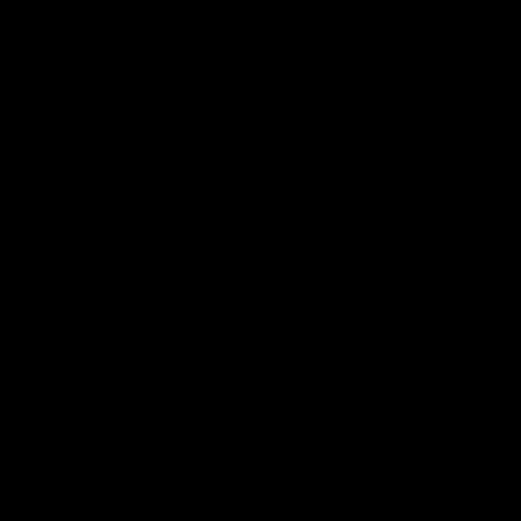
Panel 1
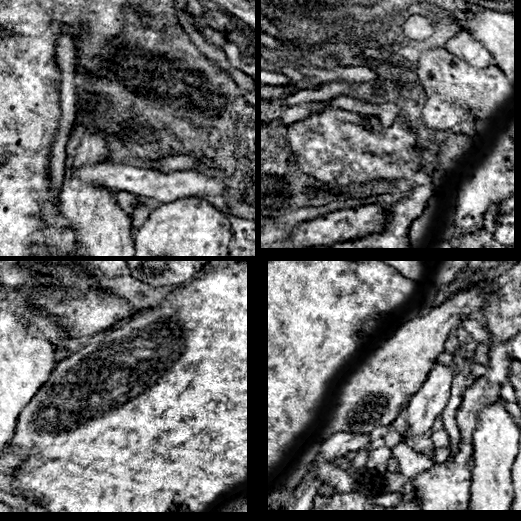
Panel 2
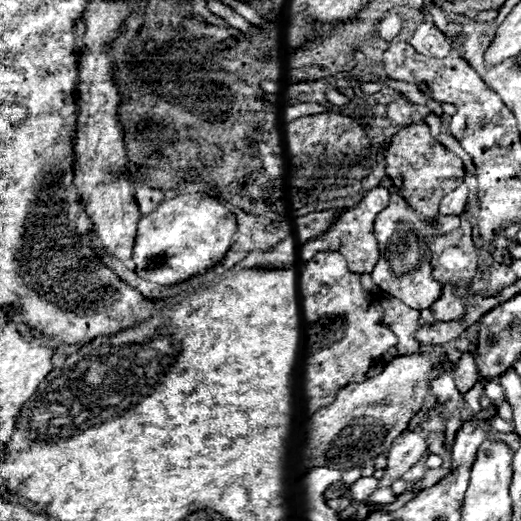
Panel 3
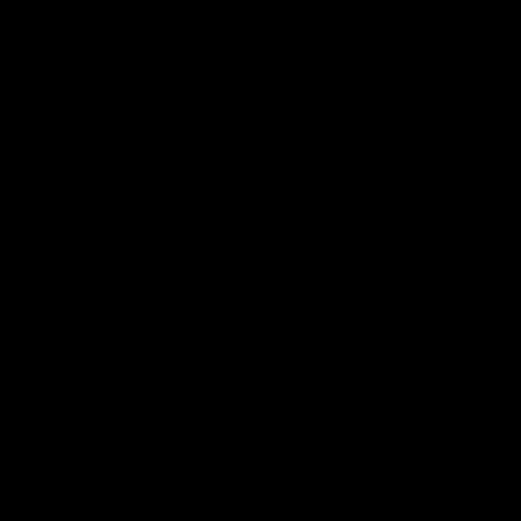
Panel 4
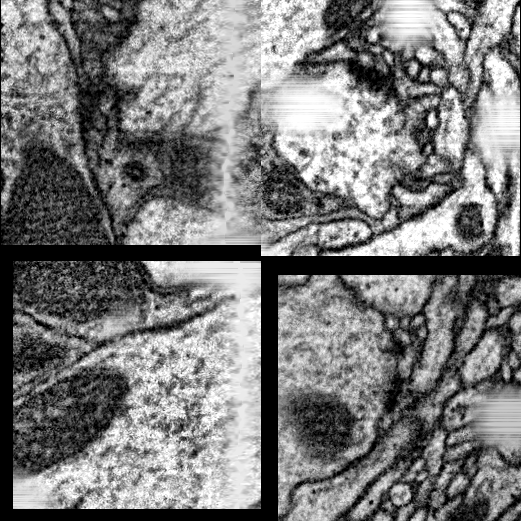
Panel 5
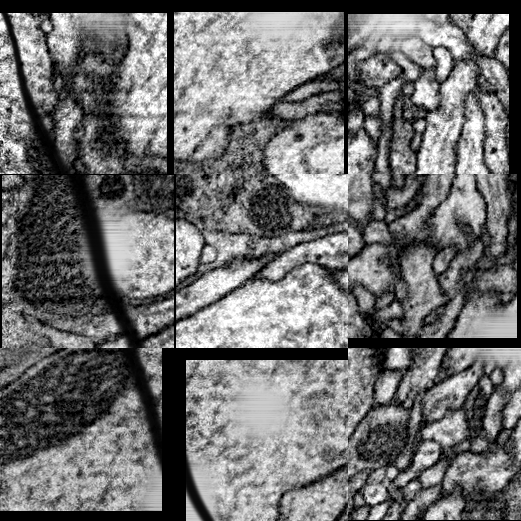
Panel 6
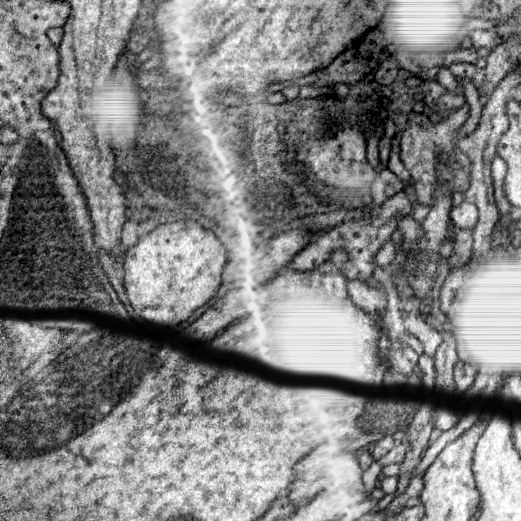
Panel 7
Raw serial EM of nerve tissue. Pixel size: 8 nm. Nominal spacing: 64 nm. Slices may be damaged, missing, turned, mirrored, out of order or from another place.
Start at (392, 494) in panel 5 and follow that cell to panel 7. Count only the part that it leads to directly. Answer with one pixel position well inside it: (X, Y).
(397, 456)

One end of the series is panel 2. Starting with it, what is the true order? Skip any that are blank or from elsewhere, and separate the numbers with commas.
2, 3, 7, 6, 5

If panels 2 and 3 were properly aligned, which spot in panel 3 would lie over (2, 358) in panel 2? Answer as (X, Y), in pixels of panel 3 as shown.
(9, 359)

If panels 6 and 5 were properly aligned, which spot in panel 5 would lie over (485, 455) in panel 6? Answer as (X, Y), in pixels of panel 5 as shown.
(512, 457)

